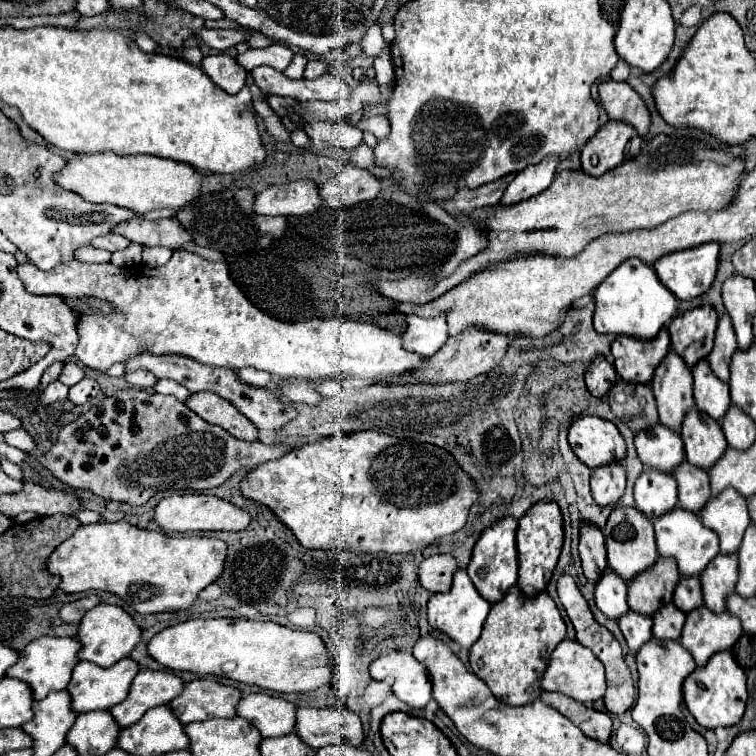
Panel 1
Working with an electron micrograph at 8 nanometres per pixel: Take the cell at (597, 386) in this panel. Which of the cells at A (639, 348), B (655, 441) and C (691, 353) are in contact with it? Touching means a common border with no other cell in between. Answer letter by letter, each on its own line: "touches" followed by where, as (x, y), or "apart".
A: touches (614, 367)
B: apart
C: apart

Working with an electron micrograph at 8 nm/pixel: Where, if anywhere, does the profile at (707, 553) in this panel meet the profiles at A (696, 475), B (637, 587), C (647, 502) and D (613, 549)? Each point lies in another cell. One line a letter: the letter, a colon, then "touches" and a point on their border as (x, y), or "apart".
A: touches (687, 510)
B: touches (675, 562)
C: touches (665, 513)
D: touches (654, 537)

